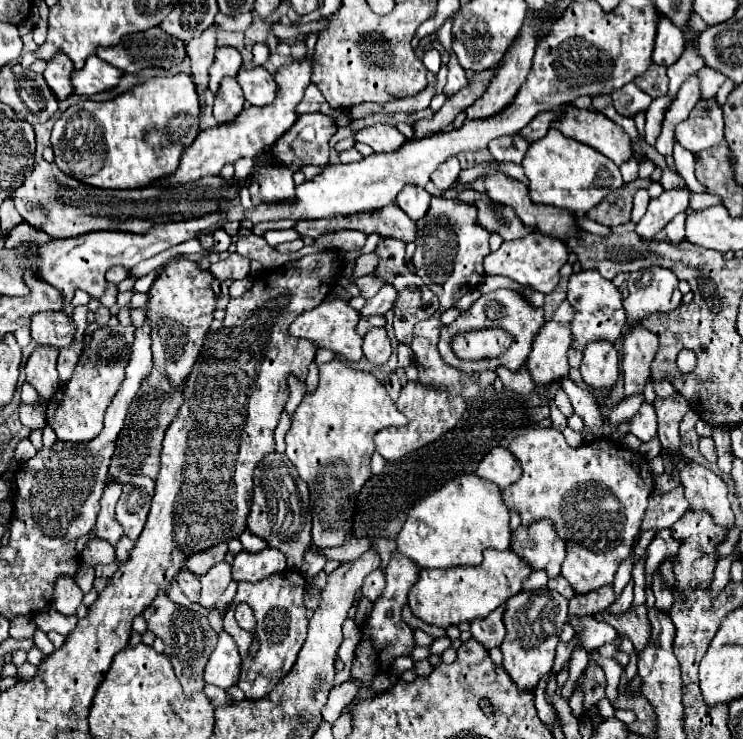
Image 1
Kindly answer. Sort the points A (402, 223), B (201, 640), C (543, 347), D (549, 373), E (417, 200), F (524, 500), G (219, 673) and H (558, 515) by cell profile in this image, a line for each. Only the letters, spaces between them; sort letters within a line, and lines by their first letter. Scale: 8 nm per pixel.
A
B
C D
E
F H
G

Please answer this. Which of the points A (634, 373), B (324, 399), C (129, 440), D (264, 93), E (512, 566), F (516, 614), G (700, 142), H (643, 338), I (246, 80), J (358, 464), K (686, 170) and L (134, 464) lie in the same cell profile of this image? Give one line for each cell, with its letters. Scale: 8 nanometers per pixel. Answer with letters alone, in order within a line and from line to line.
A H
B J
C L
D I
E
F
G
K

